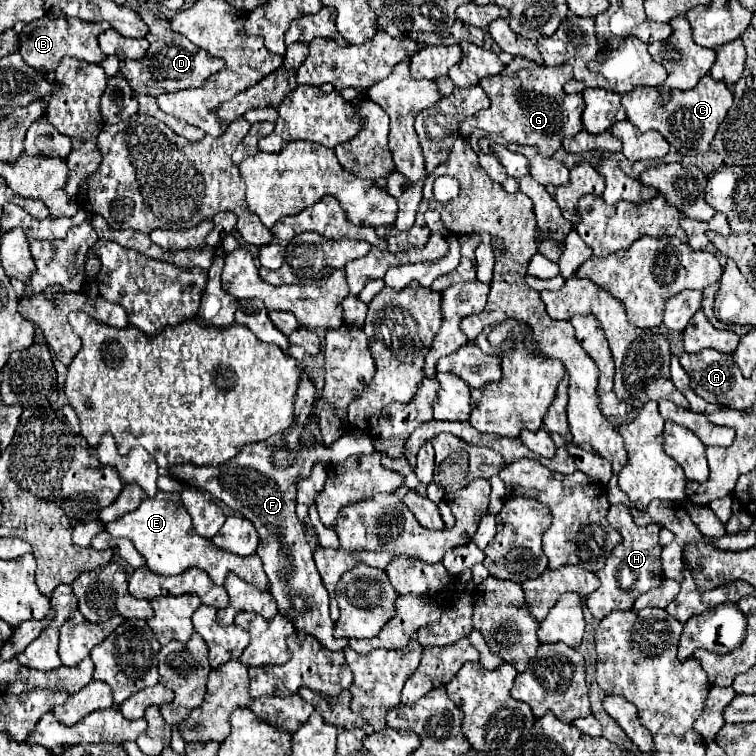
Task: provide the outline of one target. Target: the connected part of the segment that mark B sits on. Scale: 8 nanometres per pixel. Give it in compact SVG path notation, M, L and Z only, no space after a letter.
M42 17L38 21L32 21L24 27L24 31L20 33L20 53L24 57L24 61L34 67L34 69L46 69L50 73L50 77L54 75L54 69L58 67L58 61L64 55L82 59L82 61L90 61L90 63L100 63L106 59L106 55L100 51L98 47L98 35L108 31L110 25L108 21L100 21L100 23L88 23L88 21L80 21L80 19L66 19L66 17Z

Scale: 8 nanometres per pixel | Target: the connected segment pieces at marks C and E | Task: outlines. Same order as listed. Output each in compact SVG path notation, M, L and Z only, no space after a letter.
M710 75L702 77L694 89L674 91L674 97L666 105L658 105L658 89L634 89L622 95L622 105L626 109L628 121L632 121L642 133L646 133L646 125L654 125L652 129L660 131L666 139L670 133L670 145L676 147L682 155L702 155L708 151L710 141L714 139L718 125L724 121L730 105L732 93L722 81L714 81Z
M158 491L154 497L148 497L146 501L142 501L138 509L108 523L106 531L116 537L128 537L138 549L138 553L146 559L148 569L158 575L178 575L184 569L198 567L206 571L216 585L224 585L226 573L234 571L244 581L258 585L258 589L268 589L268 581L266 581L266 573L262 569L260 557L258 555L238 557L234 553L226 553L218 549L210 539L200 537L192 527L192 519L182 505L180 493Z

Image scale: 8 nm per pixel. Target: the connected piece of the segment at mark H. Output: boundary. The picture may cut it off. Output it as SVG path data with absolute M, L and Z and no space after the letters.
M610 505L608 523L618 533L622 533L622 543L616 545L614 553L610 553L610 557L606 559L606 567L602 571L598 571L600 587L586 597L586 607L590 609L590 613L596 619L604 619L614 609L622 609L622 611L632 609L634 601L642 593L650 591L652 587L658 587L662 583L662 579L664 579L662 565L660 565L662 547L658 543L658 533L660 533L662 525L650 523L646 527L638 527L632 521L632 515L630 515L626 505Z

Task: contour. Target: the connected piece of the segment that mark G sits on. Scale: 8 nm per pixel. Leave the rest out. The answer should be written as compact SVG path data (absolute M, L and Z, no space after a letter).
M512 63L512 69L506 65L498 75L484 77L480 81L492 103L486 111L478 111L460 123L460 137L470 137L476 129L482 129L486 133L502 135L506 141L512 143L534 145L544 157L552 157L562 147L564 137L576 135L582 129L582 95L566 95L562 91L562 85L572 79L572 67L544 67L530 63L516 75L514 65L516 63Z

